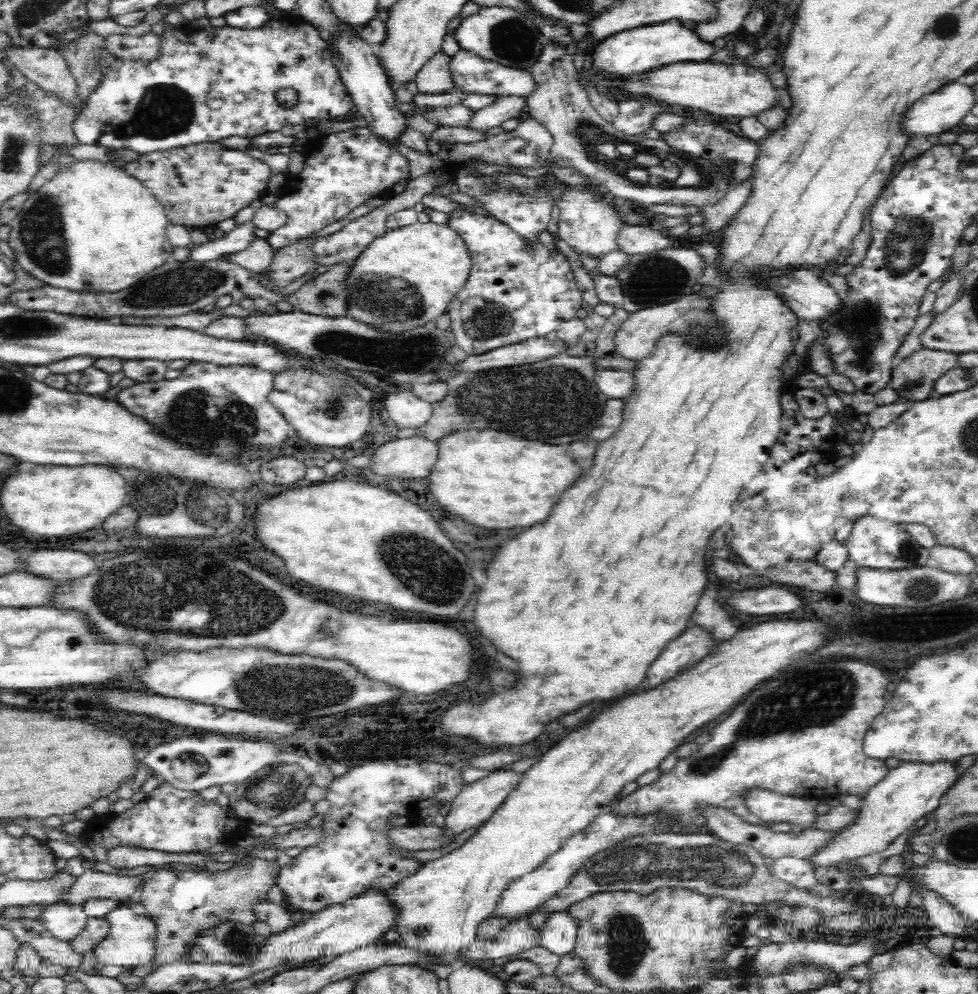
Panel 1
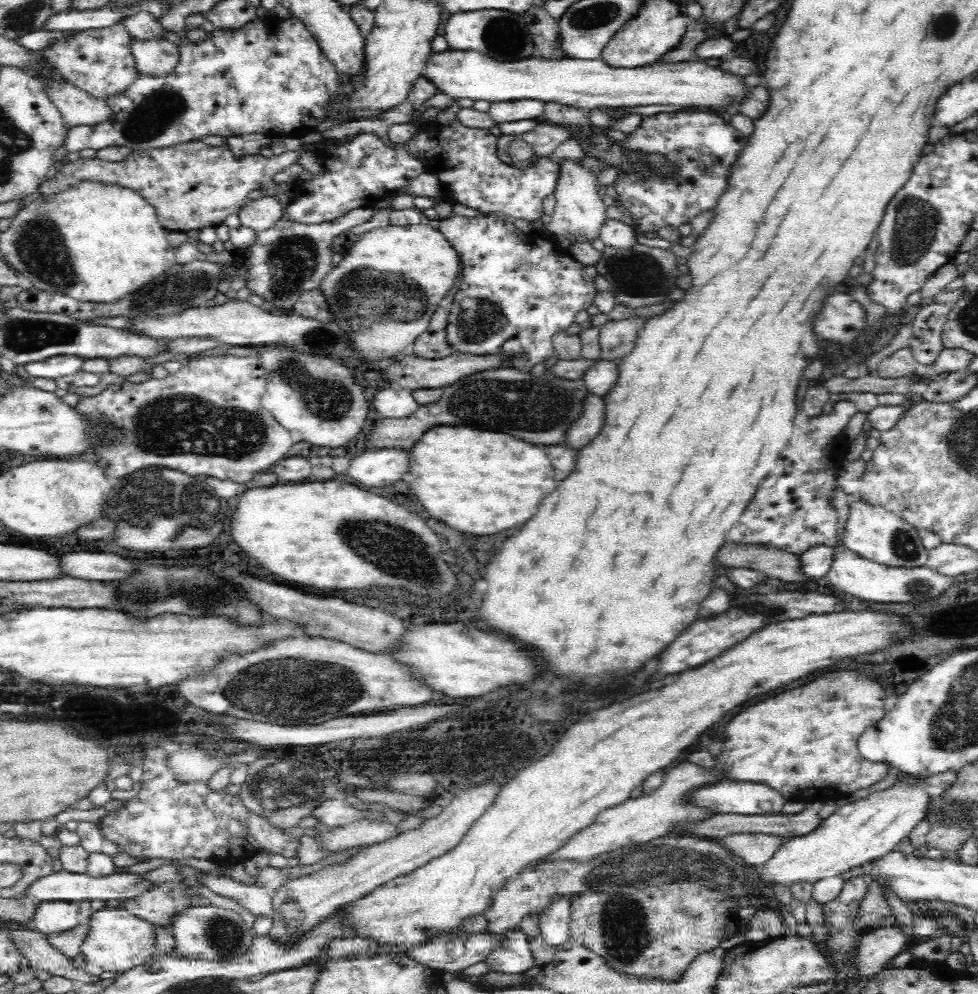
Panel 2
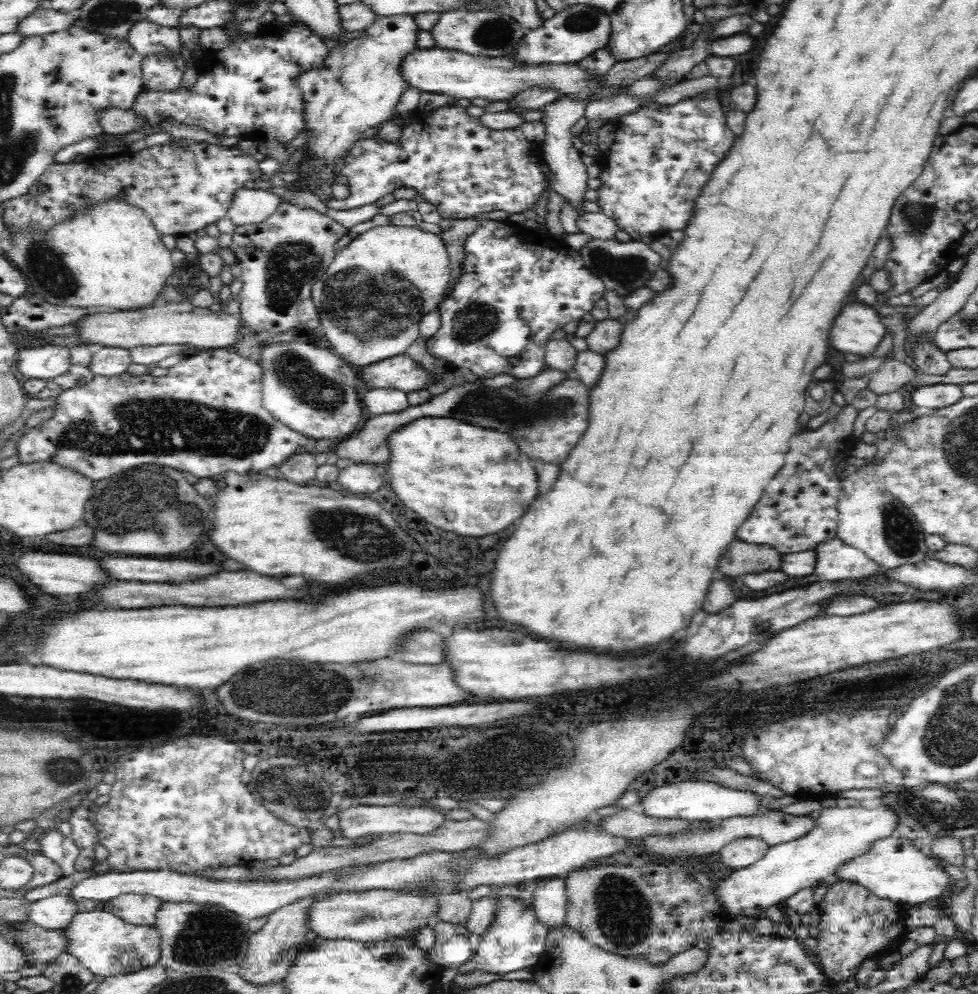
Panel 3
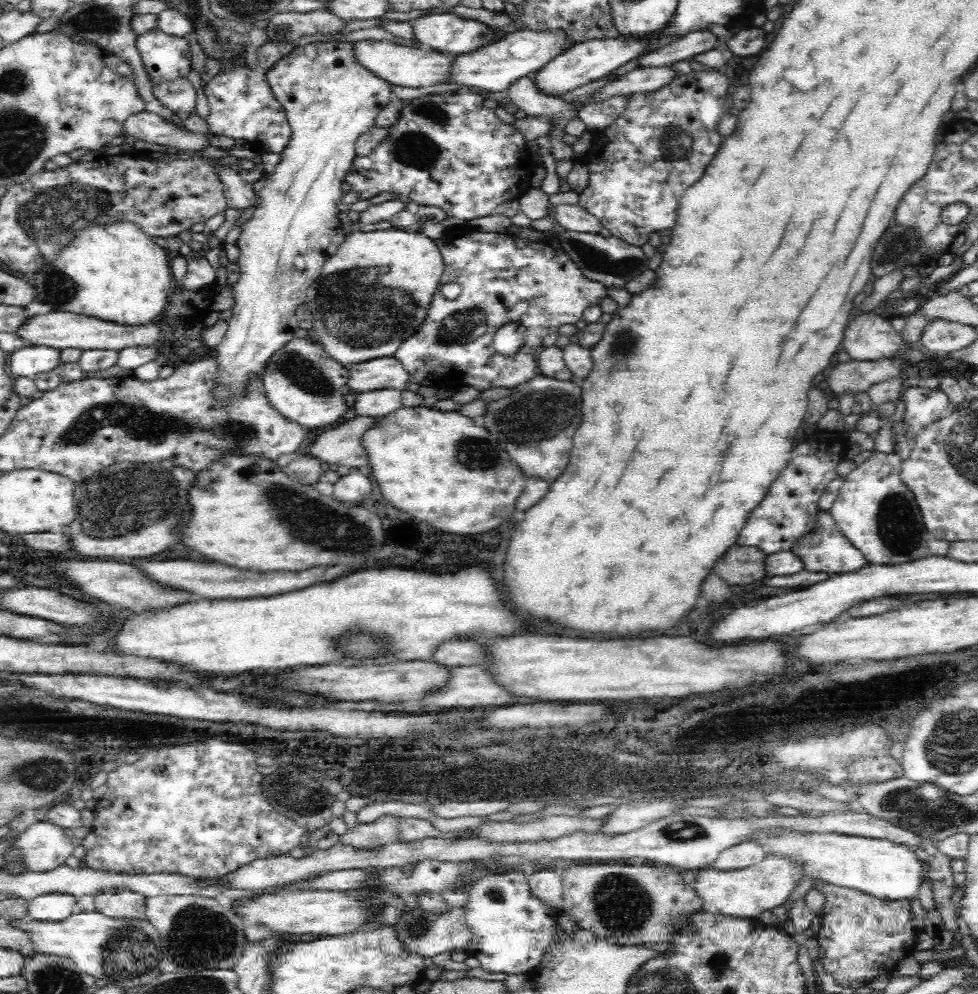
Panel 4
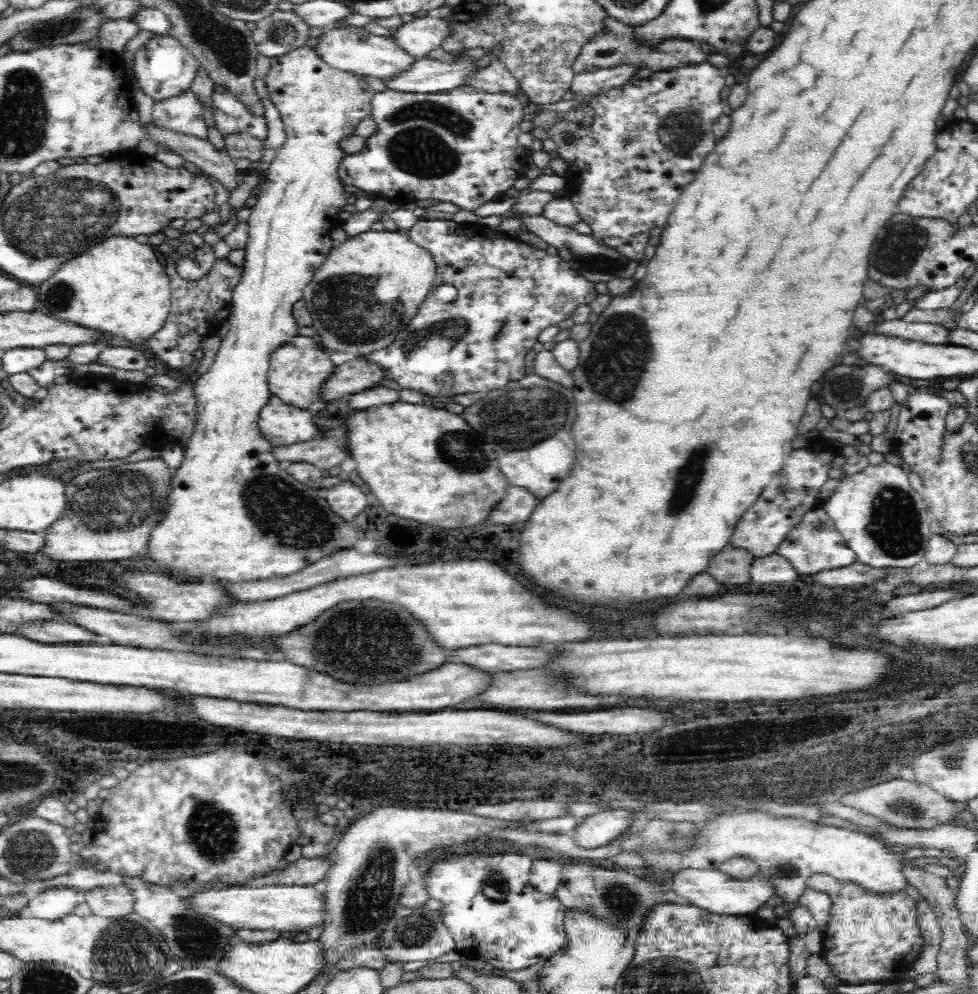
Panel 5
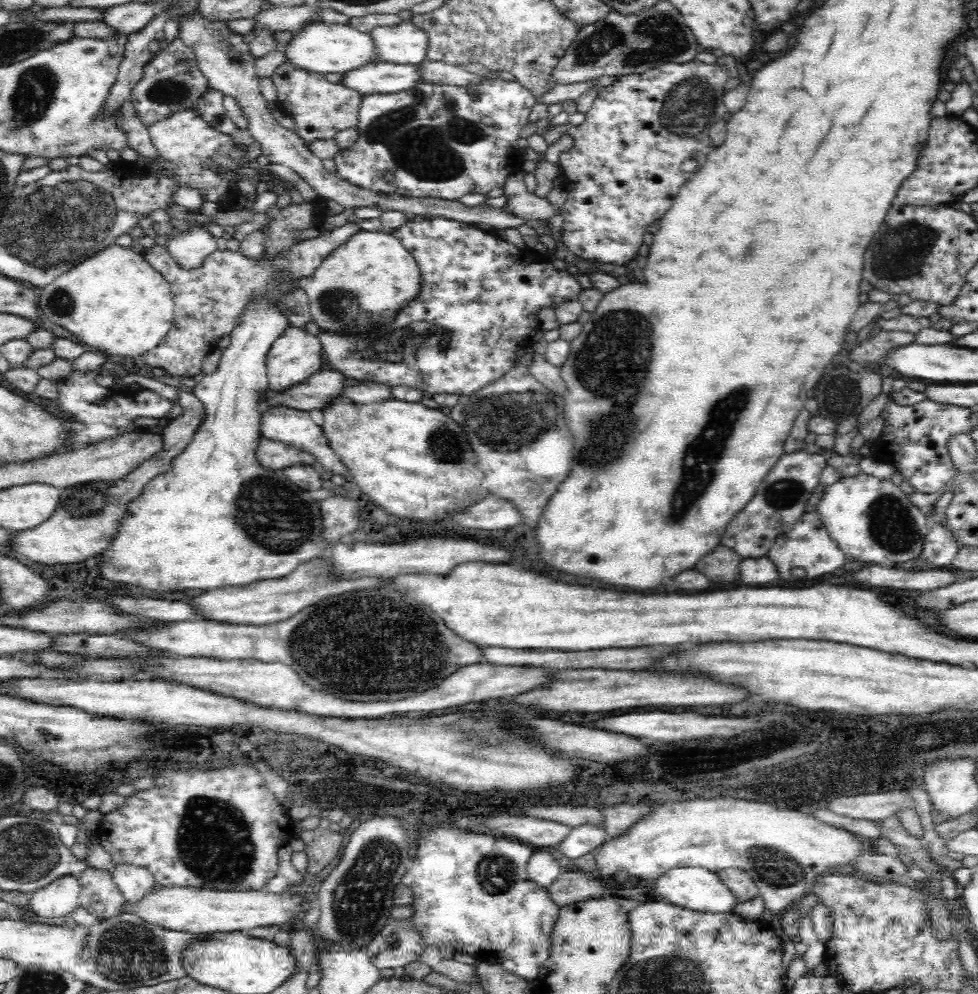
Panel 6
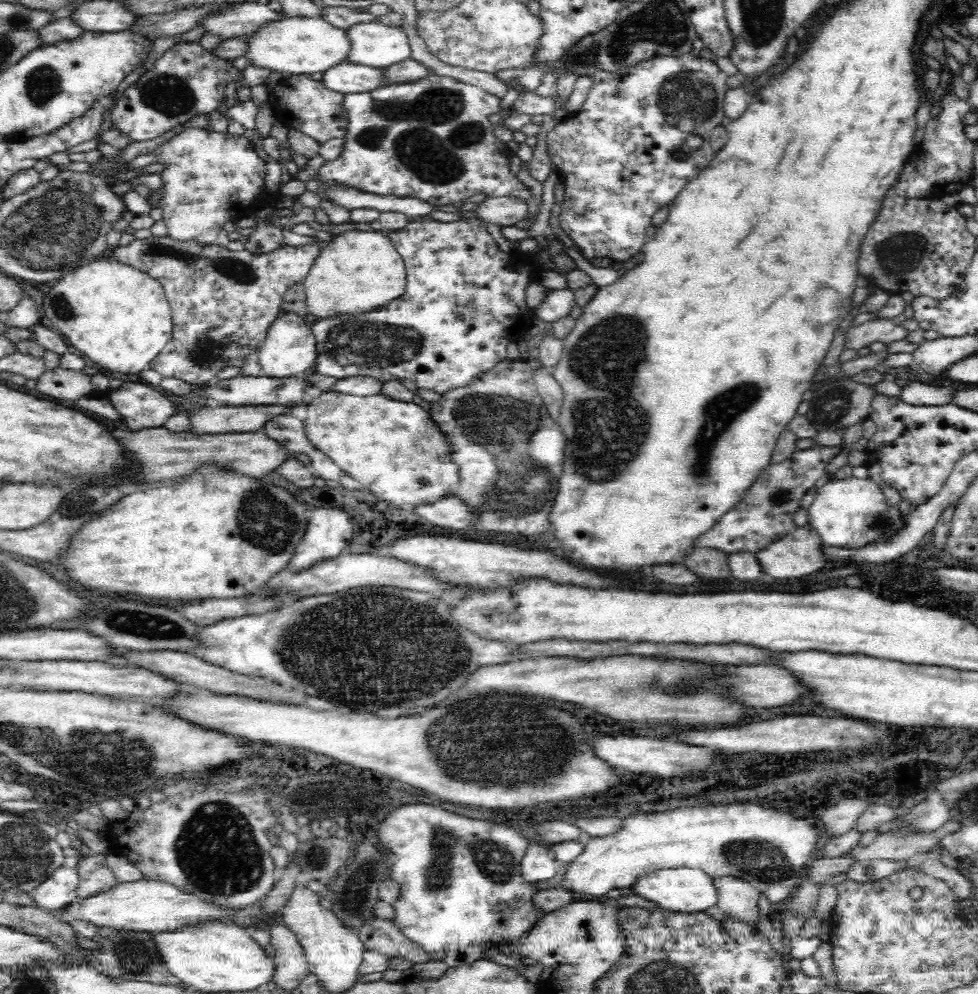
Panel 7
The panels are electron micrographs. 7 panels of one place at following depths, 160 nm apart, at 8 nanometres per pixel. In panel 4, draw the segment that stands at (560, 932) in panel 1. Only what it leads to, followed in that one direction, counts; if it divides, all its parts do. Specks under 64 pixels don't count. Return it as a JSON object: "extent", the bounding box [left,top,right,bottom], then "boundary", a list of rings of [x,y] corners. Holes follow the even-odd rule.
{"extent":[528,868,563,910],"boundary":[[[546,868],[528,877],[529,889],[540,902],[548,908],[560,910],[562,907],[563,884],[559,869]]]}

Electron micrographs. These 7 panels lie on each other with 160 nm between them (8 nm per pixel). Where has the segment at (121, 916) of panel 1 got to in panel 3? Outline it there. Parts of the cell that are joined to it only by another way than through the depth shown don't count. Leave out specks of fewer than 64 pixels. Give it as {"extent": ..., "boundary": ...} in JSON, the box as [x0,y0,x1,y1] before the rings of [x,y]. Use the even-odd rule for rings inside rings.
{"extent":[65,909,161,976],"boundary":[[[104,909],[77,912],[65,929],[70,937],[66,952],[80,959],[93,974],[114,976],[130,974],[159,962],[161,954],[160,933],[156,925],[144,926],[130,924],[116,913]]]}

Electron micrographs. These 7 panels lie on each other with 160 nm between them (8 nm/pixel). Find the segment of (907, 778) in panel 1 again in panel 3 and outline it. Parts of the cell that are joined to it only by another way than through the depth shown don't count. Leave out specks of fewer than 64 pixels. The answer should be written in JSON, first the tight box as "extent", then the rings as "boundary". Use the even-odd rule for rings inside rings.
{"extent":[714,803,900,916],"boundary":[[[884,803],[878,808],[822,808],[820,817],[813,820],[813,827],[804,836],[769,847],[760,860],[750,866],[735,869],[730,876],[717,882],[714,890],[728,916],[756,916],[761,910],[789,899],[798,890],[820,885],[821,880],[839,872],[850,860],[868,854],[874,842],[895,834],[898,824],[900,813]]]}

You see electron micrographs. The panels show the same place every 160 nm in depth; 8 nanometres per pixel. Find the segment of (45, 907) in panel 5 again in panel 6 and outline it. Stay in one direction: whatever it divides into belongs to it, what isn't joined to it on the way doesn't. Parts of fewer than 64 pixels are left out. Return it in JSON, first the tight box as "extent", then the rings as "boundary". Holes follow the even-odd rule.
{"extent":[28,876,80,918],"boundary":[[[64,876],[36,889],[28,906],[42,918],[60,918],[79,907],[80,891],[78,876]]]}

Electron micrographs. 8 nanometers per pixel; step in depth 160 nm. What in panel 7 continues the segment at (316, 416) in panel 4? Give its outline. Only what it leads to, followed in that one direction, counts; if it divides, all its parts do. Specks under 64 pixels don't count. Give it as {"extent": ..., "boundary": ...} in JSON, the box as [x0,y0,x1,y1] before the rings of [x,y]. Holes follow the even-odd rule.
{"extent":[258,312,318,379],"boundary":[[[282,312],[274,320],[274,324],[268,328],[264,342],[258,347],[261,366],[260,376],[280,379],[301,376],[311,372],[316,358],[318,358],[316,344],[312,329],[304,318],[300,318],[294,313]]]}

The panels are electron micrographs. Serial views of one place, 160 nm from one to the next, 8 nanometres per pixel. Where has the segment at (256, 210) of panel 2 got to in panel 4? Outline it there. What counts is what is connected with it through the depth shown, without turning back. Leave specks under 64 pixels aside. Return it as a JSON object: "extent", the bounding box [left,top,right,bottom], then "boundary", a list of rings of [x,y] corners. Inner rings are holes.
{"extent":[220,168,260,212],"boundary":[[[222,168],[220,179],[222,179],[223,193],[228,208],[232,208],[236,212],[244,212],[244,210],[256,208],[260,204],[258,186],[241,179],[240,174],[235,170]]]}

